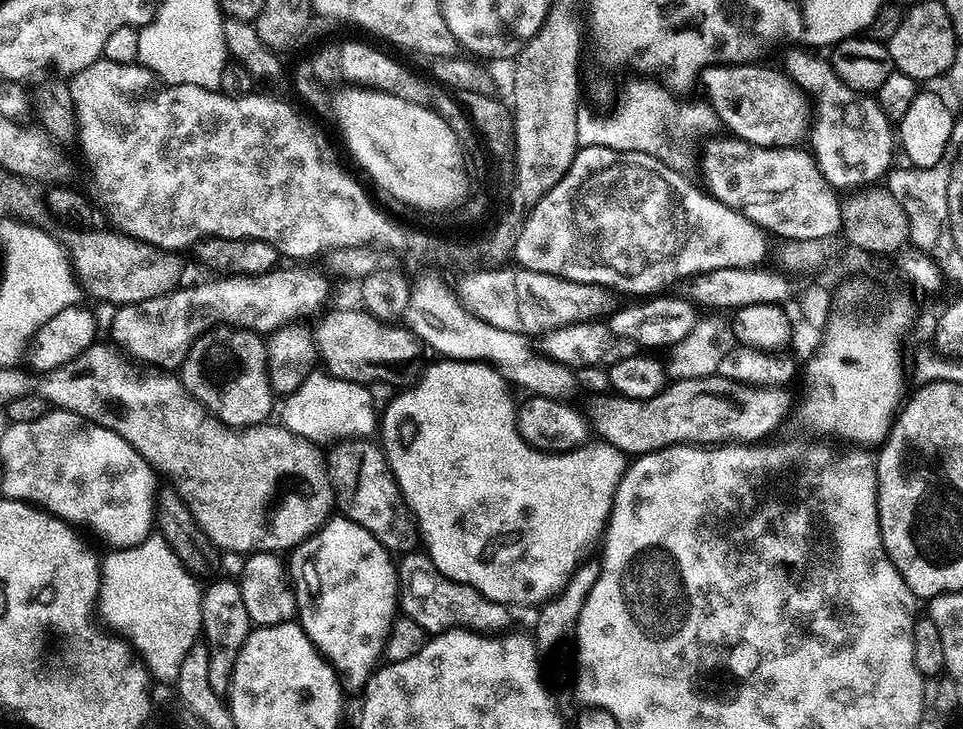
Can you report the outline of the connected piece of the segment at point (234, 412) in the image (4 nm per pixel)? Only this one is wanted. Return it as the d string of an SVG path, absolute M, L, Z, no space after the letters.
M221 326L197 338L178 369L189 394L231 428L253 428L273 415L272 383L268 380L268 345L263 335Z

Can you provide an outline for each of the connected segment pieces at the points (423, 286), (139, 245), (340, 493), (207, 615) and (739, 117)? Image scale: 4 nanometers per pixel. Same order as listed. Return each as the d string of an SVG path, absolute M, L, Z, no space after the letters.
M426 274L414 284L414 297L410 306L412 318L418 323L414 326L416 335L445 359L488 363L508 383L526 389L531 395L559 399L577 389L573 369L548 357L535 356L529 337L501 330L478 318L463 305L453 287L449 287L438 274Z
M70 228L60 236L77 283L87 295L122 307L166 295L181 285L182 264L176 252L168 252L112 228L90 229Z
M361 438L333 443L330 451L326 459L336 494L335 507L347 520L356 520L358 526L370 530L389 552L407 554L413 551L418 544L418 525L408 511L408 504L384 457L384 449L371 439Z
M235 579L211 581L209 588L203 589L200 597L200 626L202 640L209 650L209 678L213 690L219 694L229 691L232 683L234 662L246 642L254 625L250 614L246 614L246 605L242 602L242 590Z
M713 64L700 73L703 95L718 114L721 125L746 143L766 148L790 148L807 137L814 120L814 108L808 92L800 88L787 72L751 64Z

